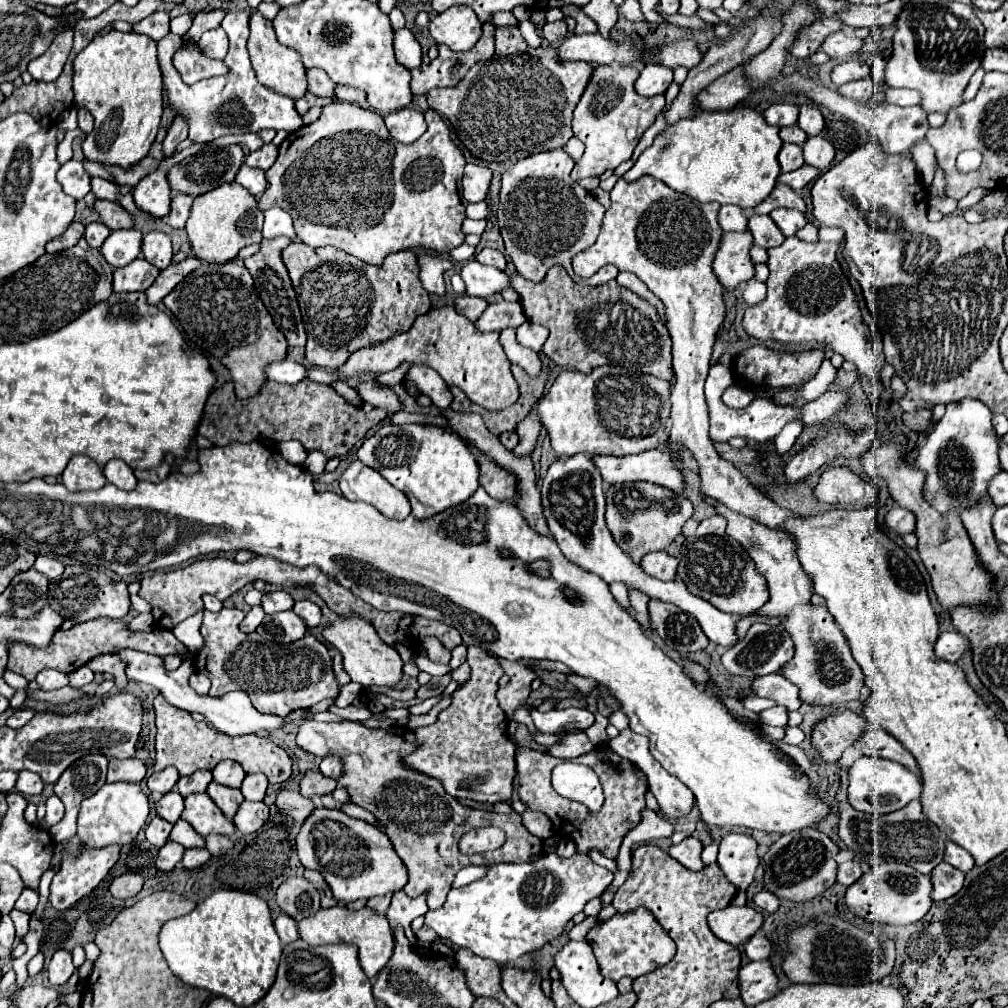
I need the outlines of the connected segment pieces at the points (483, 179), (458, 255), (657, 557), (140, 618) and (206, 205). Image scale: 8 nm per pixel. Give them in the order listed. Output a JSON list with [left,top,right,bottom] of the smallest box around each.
[[462,162,492,202],[450,244,474,262],[642,552,678,582],[128,614,152,632],[186,182,264,264]]

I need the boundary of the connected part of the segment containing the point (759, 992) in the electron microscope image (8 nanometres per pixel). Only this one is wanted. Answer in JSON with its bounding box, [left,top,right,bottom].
[740,960,778,1006]

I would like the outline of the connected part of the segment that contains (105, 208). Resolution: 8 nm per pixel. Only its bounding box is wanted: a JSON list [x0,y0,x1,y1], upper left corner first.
[94,200,134,230]

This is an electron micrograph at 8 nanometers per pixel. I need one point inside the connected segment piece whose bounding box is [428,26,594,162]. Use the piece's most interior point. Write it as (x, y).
(519, 103)

